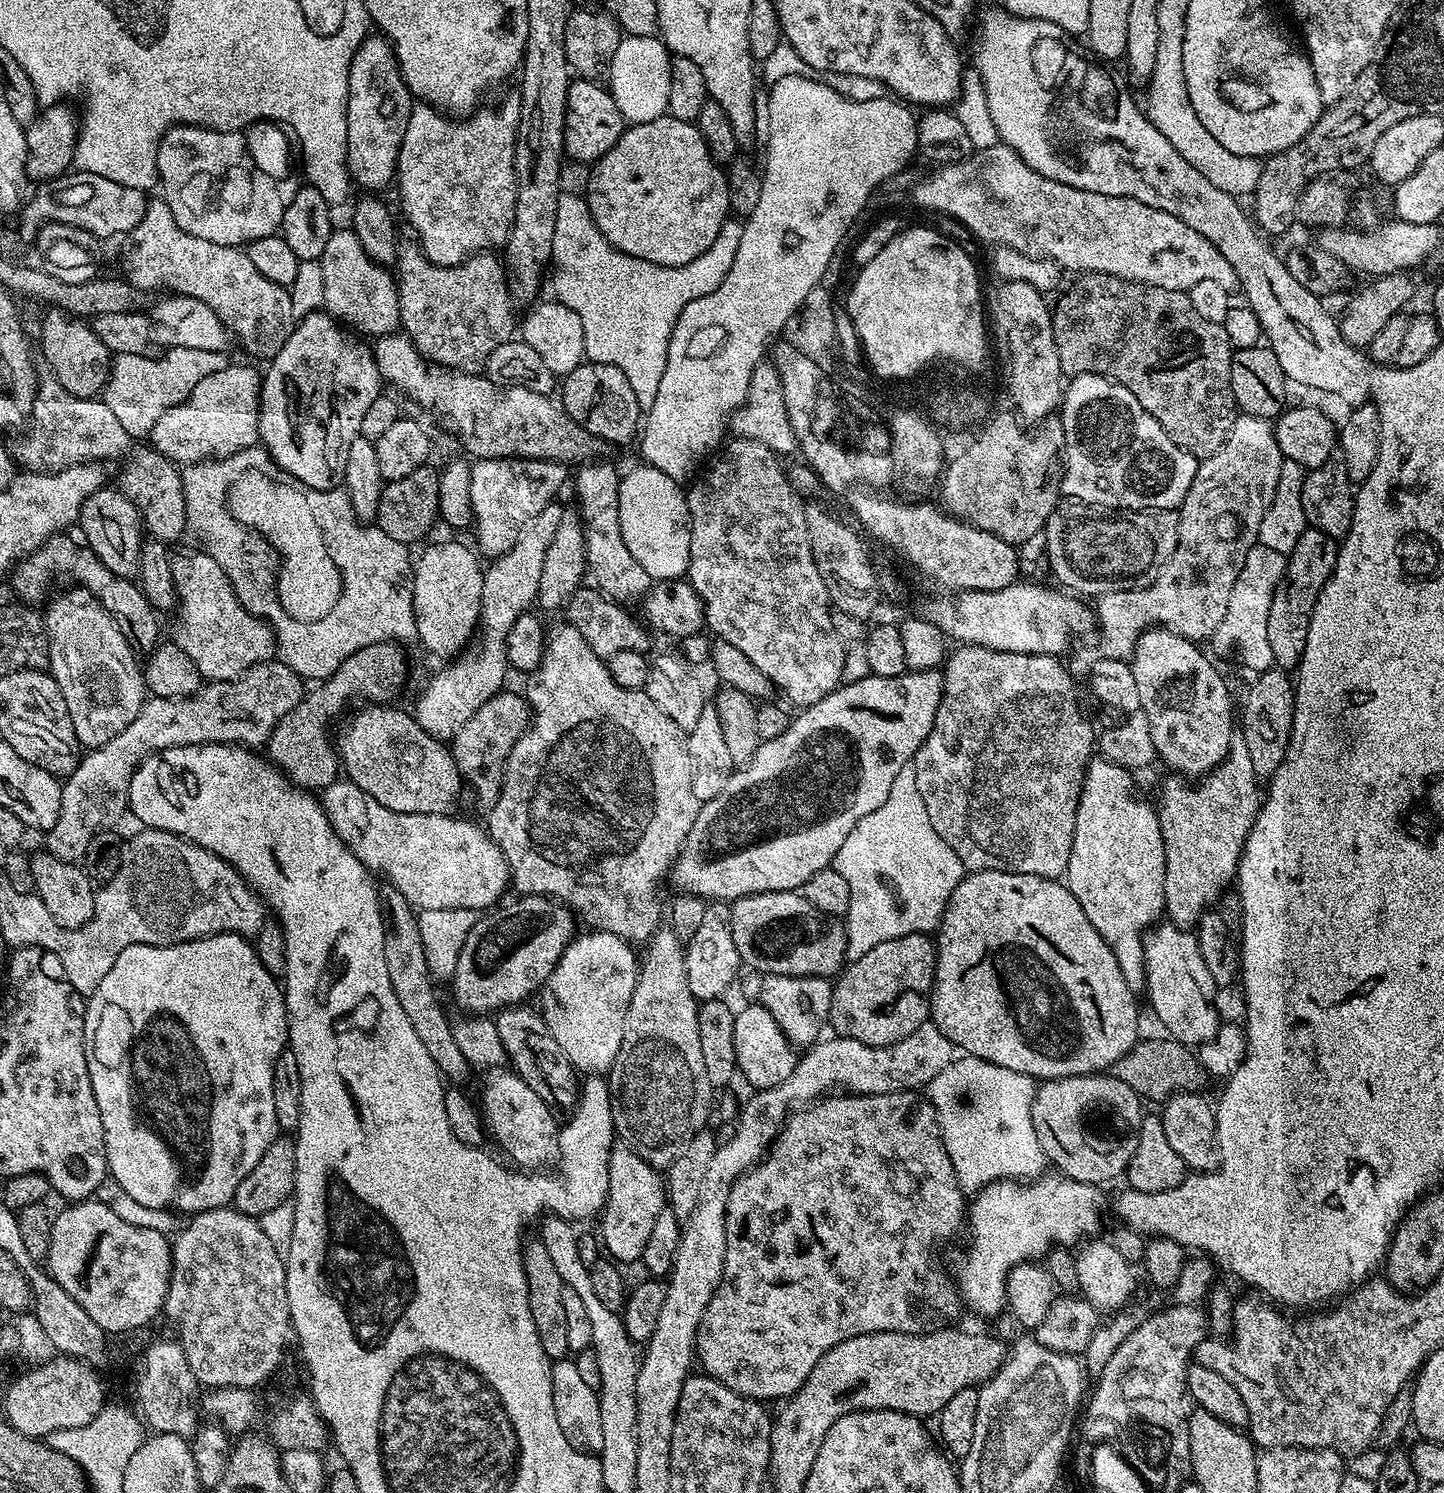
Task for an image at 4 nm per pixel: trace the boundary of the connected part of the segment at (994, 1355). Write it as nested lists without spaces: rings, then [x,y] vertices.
[[[946,1326],[922,1335],[876,1331],[874,1334],[856,1335],[832,1347],[818,1360],[803,1386],[780,1406],[779,1414],[775,1415],[771,1430],[771,1460],[776,1460],[776,1448],[804,1448],[804,1456],[816,1459],[830,1426],[848,1413],[892,1409],[926,1418],[928,1414],[937,1415],[942,1406],[946,1406],[959,1391],[986,1384],[1004,1364],[1008,1353],[1007,1343],[992,1336],[966,1334],[954,1329]]]

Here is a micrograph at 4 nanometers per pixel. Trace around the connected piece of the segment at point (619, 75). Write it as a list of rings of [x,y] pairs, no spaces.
[[[656,36],[623,37],[611,58],[608,89],[627,123],[654,121],[668,112],[672,56]]]

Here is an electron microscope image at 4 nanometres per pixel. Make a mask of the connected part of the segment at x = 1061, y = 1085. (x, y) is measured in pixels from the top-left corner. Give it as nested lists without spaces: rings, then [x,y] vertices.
[[[1097,1074],[1095,1076],[1067,1076],[1066,1078],[1058,1078],[1057,1080],[1043,1081],[1036,1089],[1036,1097],[1033,1099],[1032,1116],[1034,1131],[1038,1134],[1038,1142],[1041,1143],[1042,1150],[1047,1156],[1047,1163],[1053,1169],[1059,1170],[1070,1180],[1077,1180],[1083,1184],[1094,1184],[1104,1186],[1107,1180],[1112,1180],[1115,1176],[1123,1177],[1128,1170],[1128,1163],[1136,1149],[1136,1135],[1140,1132],[1140,1122],[1142,1119],[1142,1101],[1134,1090],[1130,1090],[1130,1086],[1126,1086],[1126,1082],[1122,1082],[1115,1074]]]

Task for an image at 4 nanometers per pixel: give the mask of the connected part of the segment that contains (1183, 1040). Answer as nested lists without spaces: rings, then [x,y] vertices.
[[[1160,922],[1144,937],[1144,986],[1152,1012],[1167,1035],[1180,1044],[1199,1046],[1216,1036],[1222,1017],[1216,1013],[1216,983],[1202,962],[1202,950],[1191,931]]]

